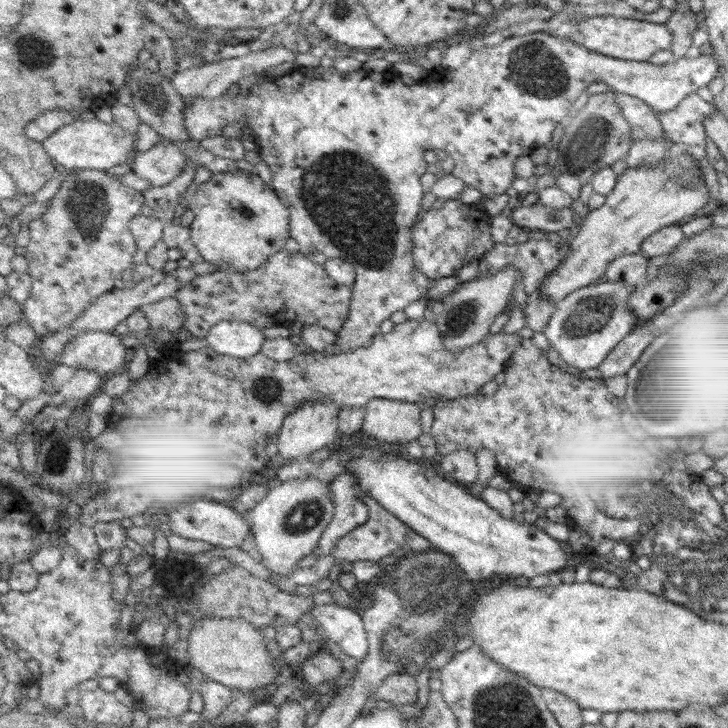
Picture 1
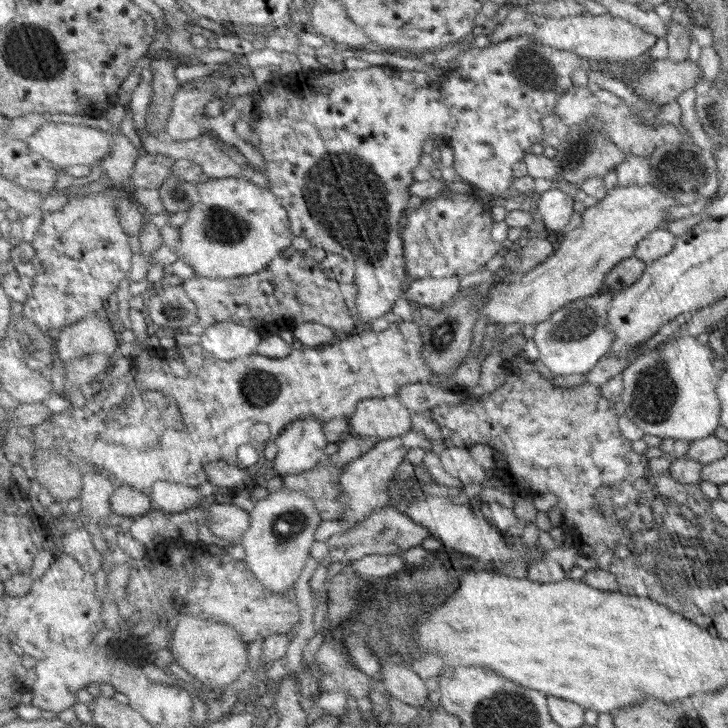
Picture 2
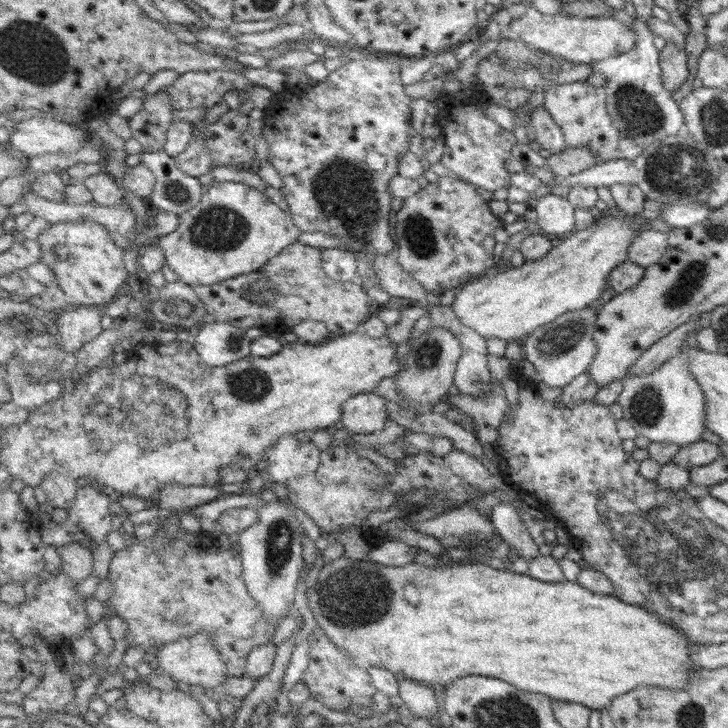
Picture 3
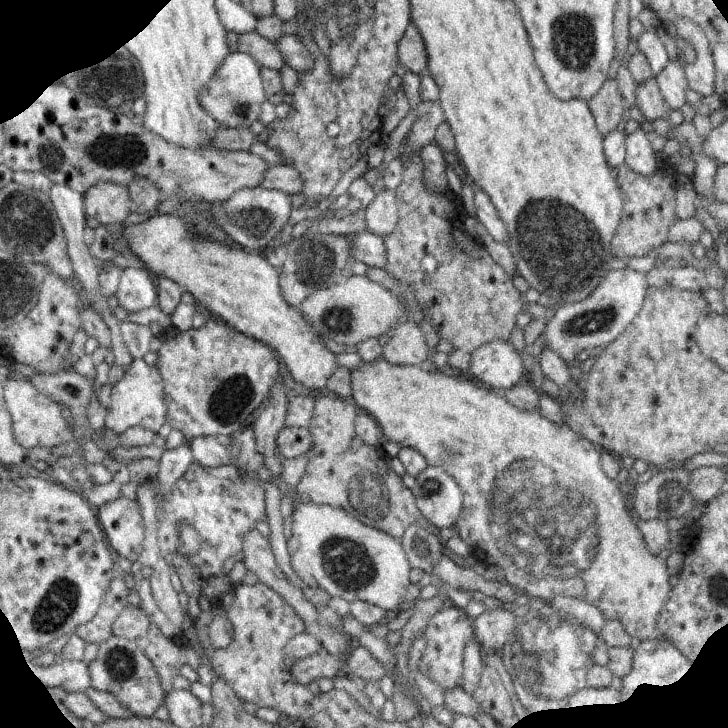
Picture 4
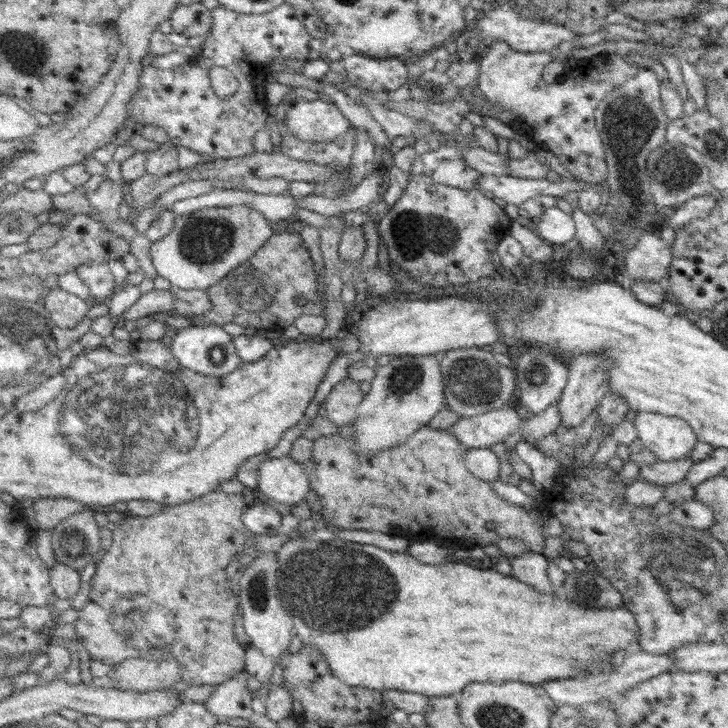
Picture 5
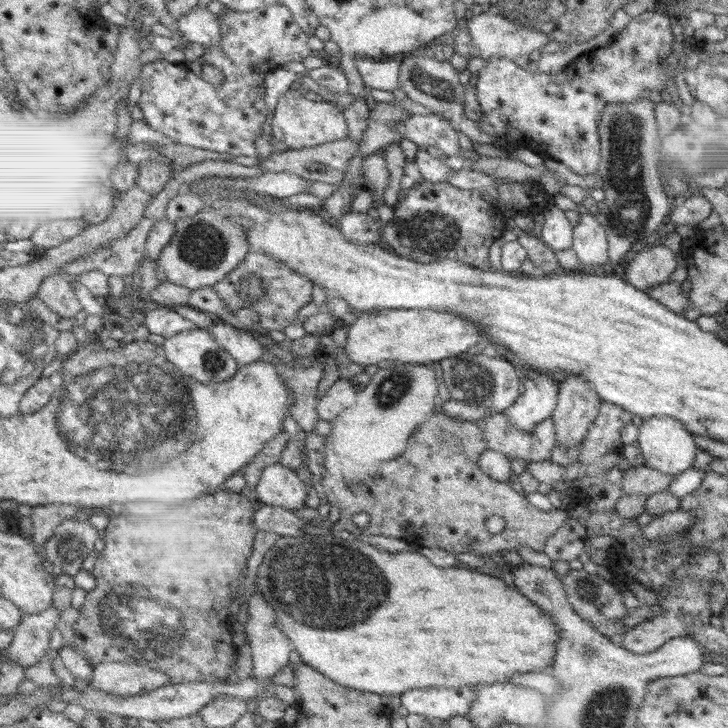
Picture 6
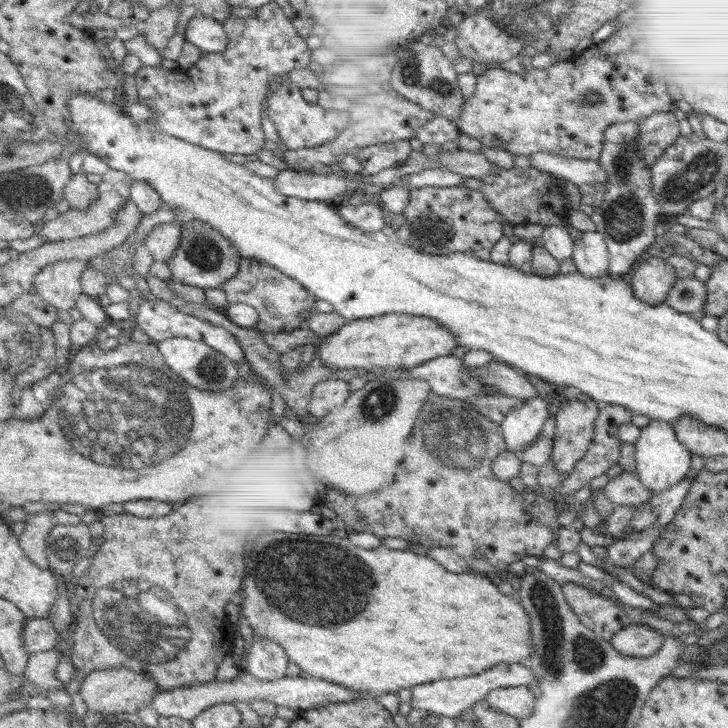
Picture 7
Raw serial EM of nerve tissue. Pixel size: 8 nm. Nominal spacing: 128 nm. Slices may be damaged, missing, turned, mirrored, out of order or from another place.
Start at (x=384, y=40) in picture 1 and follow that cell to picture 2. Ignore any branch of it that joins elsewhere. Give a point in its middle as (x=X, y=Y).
(x=329, y=17)

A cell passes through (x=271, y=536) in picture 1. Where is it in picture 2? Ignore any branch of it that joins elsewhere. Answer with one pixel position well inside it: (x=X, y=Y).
(x=285, y=525)

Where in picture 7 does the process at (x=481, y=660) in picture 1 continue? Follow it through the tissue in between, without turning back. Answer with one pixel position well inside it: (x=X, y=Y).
(x=520, y=702)

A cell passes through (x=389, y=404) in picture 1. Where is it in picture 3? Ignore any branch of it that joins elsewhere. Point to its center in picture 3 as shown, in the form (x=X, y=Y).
(x=367, y=413)

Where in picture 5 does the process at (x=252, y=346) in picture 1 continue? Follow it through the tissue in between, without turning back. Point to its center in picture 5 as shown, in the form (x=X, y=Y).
(x=210, y=349)

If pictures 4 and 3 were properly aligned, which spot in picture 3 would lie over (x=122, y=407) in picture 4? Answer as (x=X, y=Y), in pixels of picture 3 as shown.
(x=470, y=142)

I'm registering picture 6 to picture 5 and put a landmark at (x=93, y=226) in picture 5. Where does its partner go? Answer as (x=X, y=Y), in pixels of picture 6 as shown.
(x=93, y=226)

